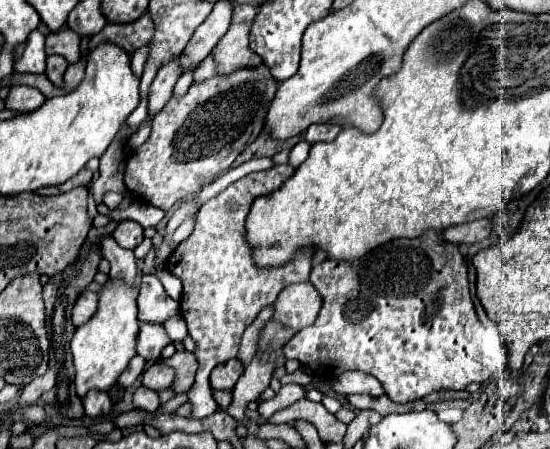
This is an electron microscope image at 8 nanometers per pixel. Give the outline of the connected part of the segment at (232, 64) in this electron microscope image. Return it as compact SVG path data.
M234 23L212 51L216 61L216 75L230 75L242 67L258 67L262 61L248 49L248 35L252 23Z

